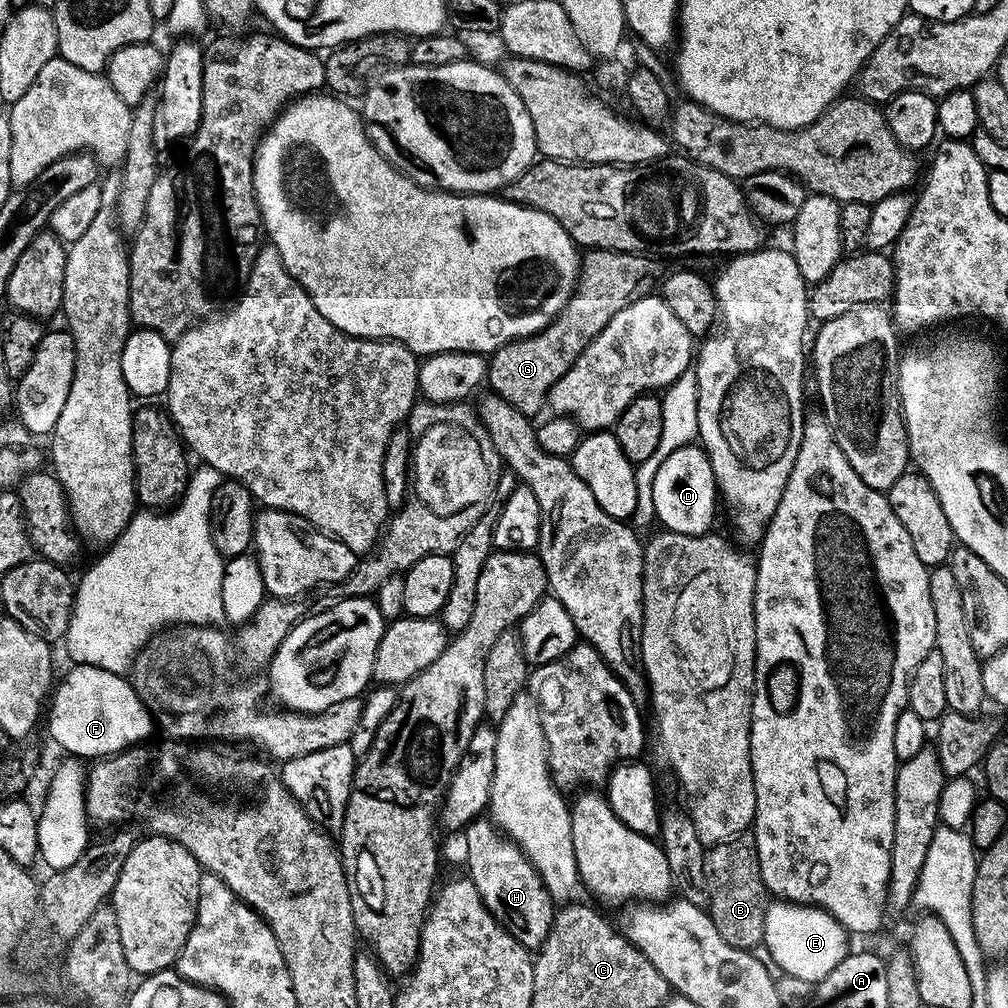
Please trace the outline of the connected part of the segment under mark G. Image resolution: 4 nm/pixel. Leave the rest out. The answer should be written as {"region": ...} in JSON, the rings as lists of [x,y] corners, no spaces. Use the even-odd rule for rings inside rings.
{"region":[[[601,248],[585,251],[580,262],[580,277],[576,280],[576,289],[572,291],[567,306],[542,331],[526,336],[523,340],[512,340],[491,353],[486,373],[487,387],[492,387],[489,388],[491,395],[506,398],[506,402],[510,402],[514,410],[526,414],[529,418],[536,418],[540,411],[545,411],[548,395],[558,382],[558,378],[562,378],[562,374],[566,374],[566,370],[570,370],[574,362],[578,362],[578,354],[582,354],[582,350],[586,350],[586,346],[590,346],[590,342],[598,338],[606,322],[610,322],[610,318],[614,318],[618,310],[626,310],[630,302],[638,302],[657,287],[662,276],[659,262],[661,263],[659,259],[651,255],[638,252],[619,252]]]}

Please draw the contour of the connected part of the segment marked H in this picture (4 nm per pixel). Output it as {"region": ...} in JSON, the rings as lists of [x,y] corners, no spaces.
{"region":[[[472,848],[468,852],[467,879],[474,882],[486,910],[500,921],[522,946],[539,950],[552,926],[554,903],[538,870],[520,848]]]}

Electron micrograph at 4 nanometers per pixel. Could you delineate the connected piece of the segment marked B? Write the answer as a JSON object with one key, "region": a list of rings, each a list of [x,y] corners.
{"region":[[[744,834],[739,838],[725,840],[723,844],[711,845],[707,853],[707,871],[710,873],[711,883],[716,883],[710,913],[722,938],[730,946],[749,950],[763,944],[770,893],[762,882],[756,844],[751,835]]]}

